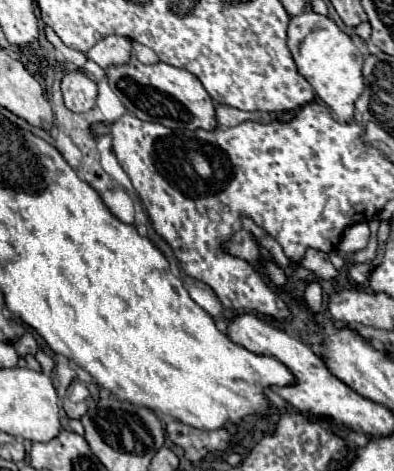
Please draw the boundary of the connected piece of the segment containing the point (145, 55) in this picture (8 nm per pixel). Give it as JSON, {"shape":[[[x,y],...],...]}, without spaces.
{"shape":[[[132,42],[132,50],[134,50],[134,56],[142,62],[142,64],[156,64],[158,62],[158,56],[148,48],[148,46],[142,46],[138,42]]]}

